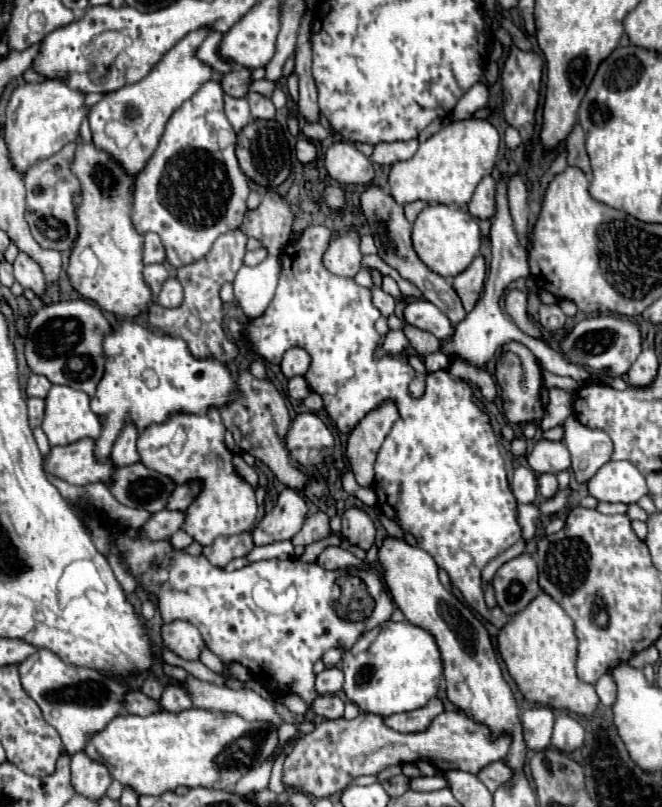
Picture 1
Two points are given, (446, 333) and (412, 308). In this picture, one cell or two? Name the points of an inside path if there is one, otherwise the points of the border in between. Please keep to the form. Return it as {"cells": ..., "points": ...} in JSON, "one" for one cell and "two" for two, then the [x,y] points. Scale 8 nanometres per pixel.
{"cells":"one","points":[[432,315]]}

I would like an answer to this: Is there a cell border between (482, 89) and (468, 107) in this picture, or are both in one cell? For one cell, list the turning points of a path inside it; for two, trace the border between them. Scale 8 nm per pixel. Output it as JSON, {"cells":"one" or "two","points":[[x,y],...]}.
{"cells":"one","points":[[473,98]]}

